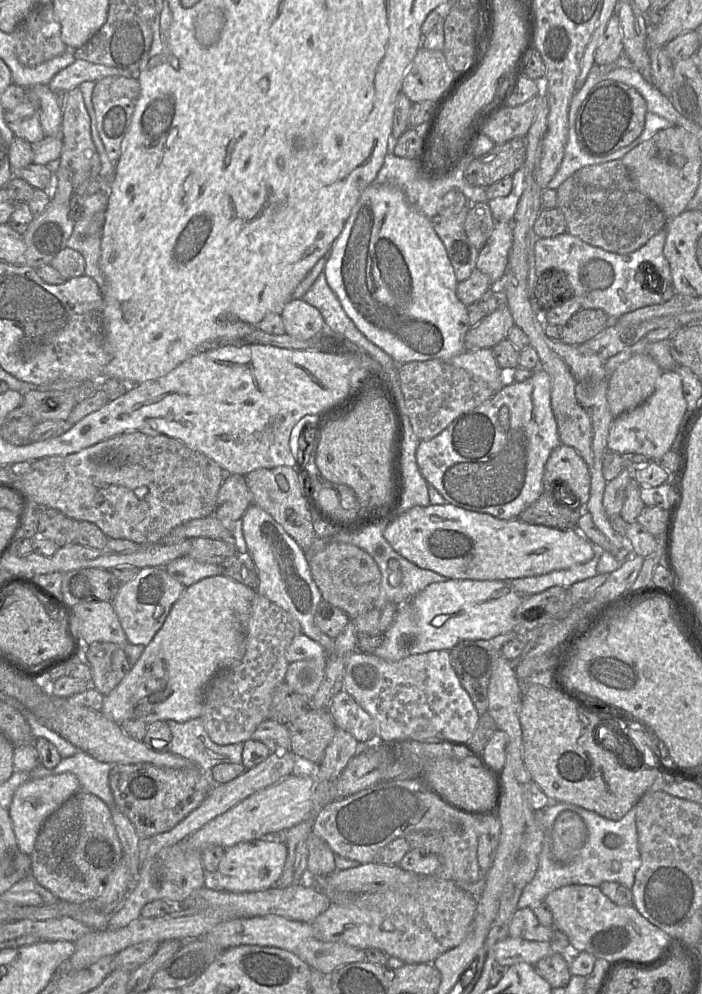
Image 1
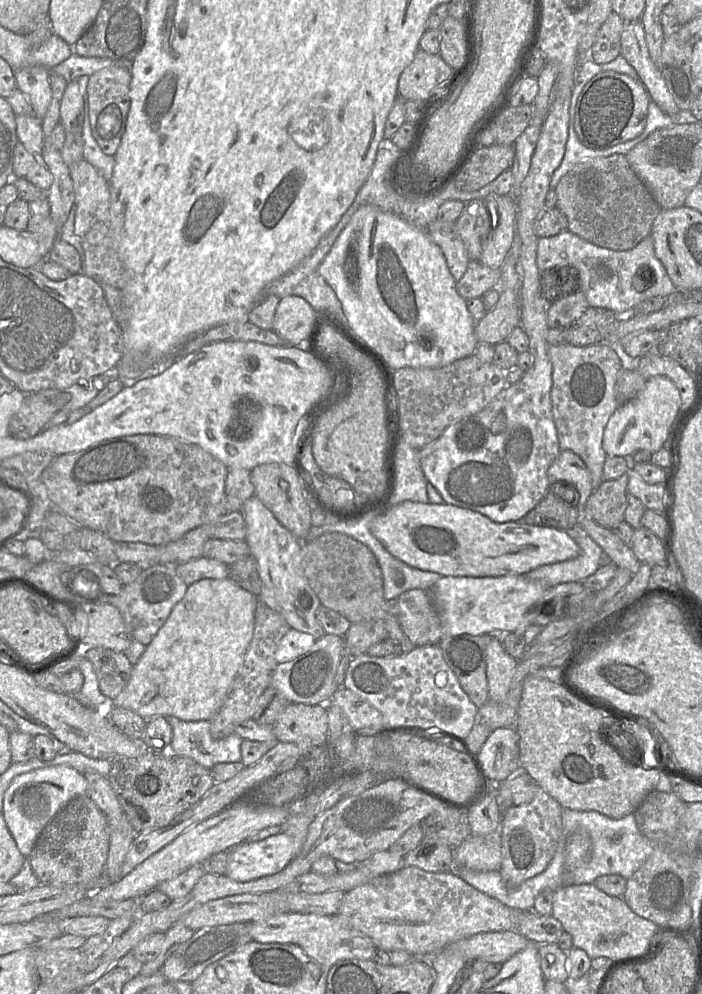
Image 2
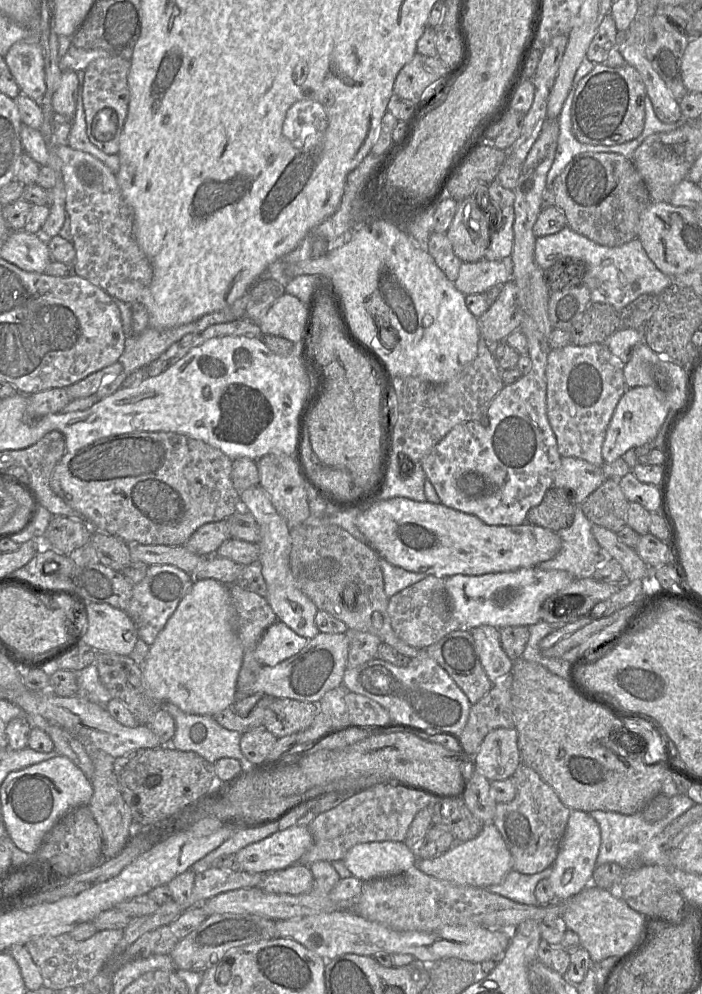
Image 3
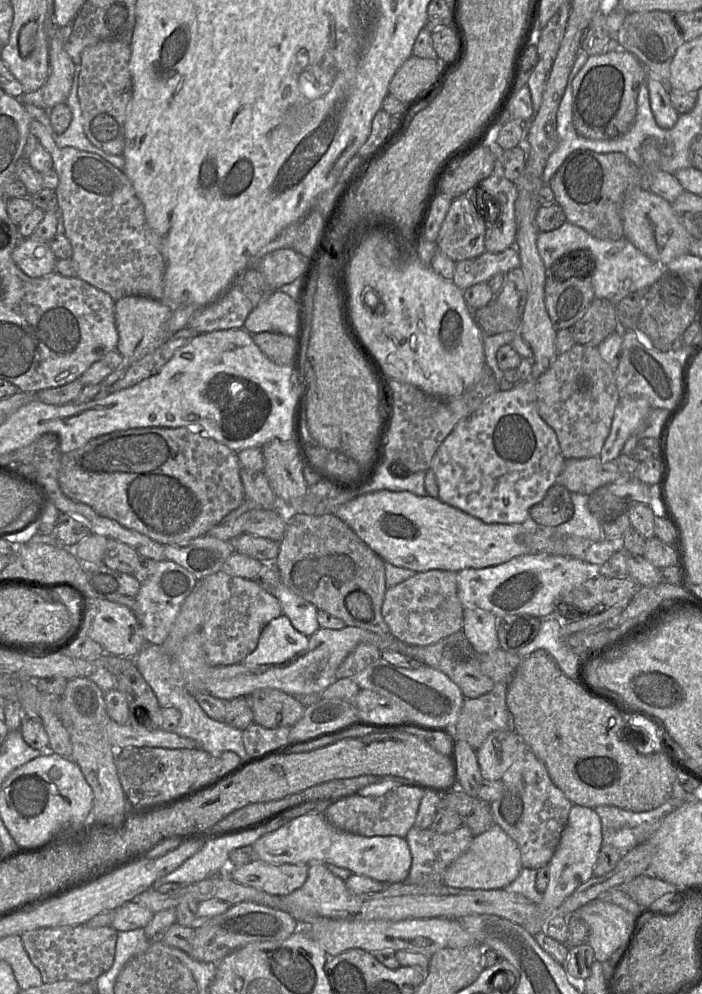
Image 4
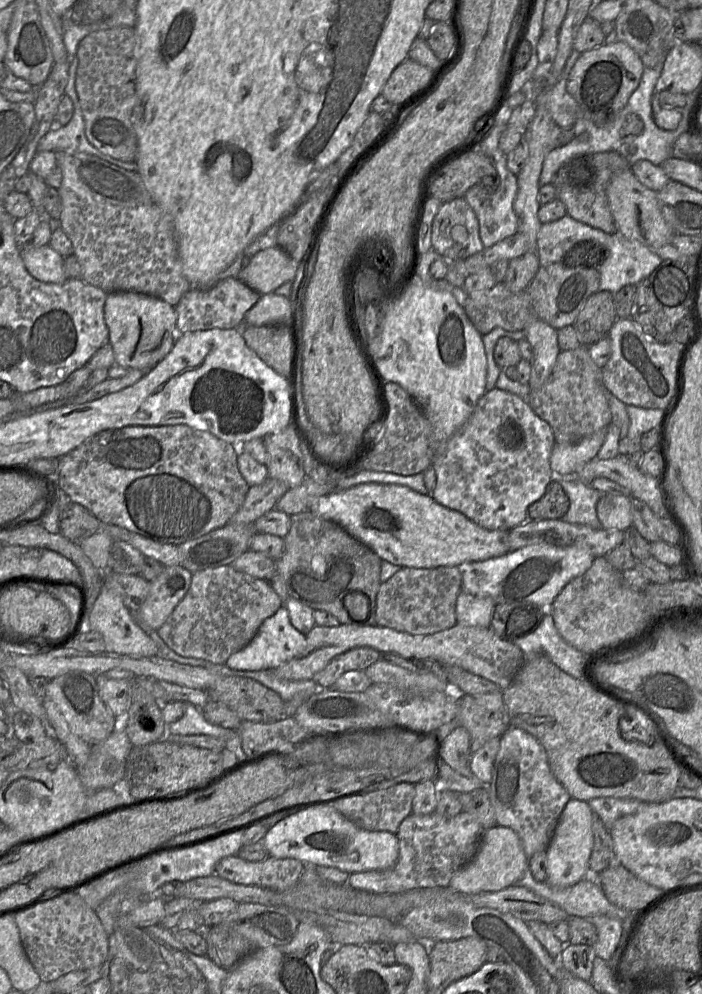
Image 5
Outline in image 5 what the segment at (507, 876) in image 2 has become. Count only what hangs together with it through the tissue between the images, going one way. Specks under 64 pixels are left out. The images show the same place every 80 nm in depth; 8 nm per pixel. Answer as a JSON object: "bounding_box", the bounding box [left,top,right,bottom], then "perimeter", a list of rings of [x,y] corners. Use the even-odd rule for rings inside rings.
{"bounding_box":[486,725,571,859],"perimeter":[[[511,725],[500,737],[492,778],[486,787],[496,823],[516,832],[529,859],[535,853],[547,850],[571,796],[552,774],[545,749],[534,736]]]}

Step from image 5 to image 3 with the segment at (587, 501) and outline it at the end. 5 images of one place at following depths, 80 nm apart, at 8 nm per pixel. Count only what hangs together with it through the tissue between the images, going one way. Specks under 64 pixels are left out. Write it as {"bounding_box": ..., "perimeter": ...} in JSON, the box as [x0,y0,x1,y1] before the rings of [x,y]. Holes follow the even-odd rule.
{"bounding_box":[537,504,601,578],"perimeter":[[[575,504],[575,517],[571,526],[555,531],[561,539],[560,551],[551,559],[537,565],[543,570],[565,570],[575,578],[591,577],[595,570],[595,556],[601,549],[592,533],[592,522],[586,517],[582,510],[582,504]]]}

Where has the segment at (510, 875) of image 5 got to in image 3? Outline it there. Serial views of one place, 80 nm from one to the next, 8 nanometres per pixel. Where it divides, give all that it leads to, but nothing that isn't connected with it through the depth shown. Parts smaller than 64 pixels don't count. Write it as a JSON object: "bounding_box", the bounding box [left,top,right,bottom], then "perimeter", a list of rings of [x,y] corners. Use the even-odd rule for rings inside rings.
{"bounding_box":[416,822,512,888],"perimeter":[[[494,822],[484,824],[480,833],[467,841],[456,842],[441,856],[418,861],[416,866],[436,879],[458,885],[486,888],[501,883],[512,870],[511,853]]]}

